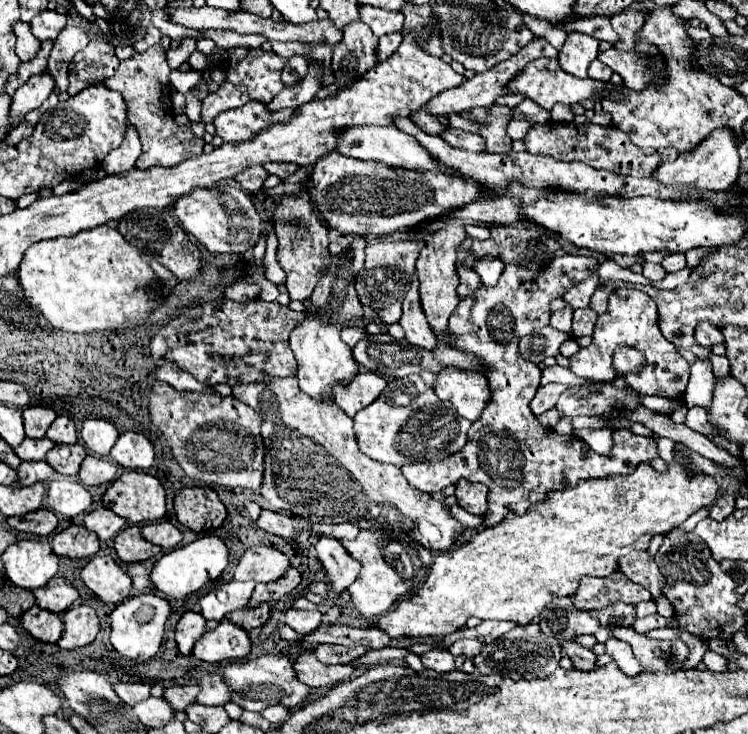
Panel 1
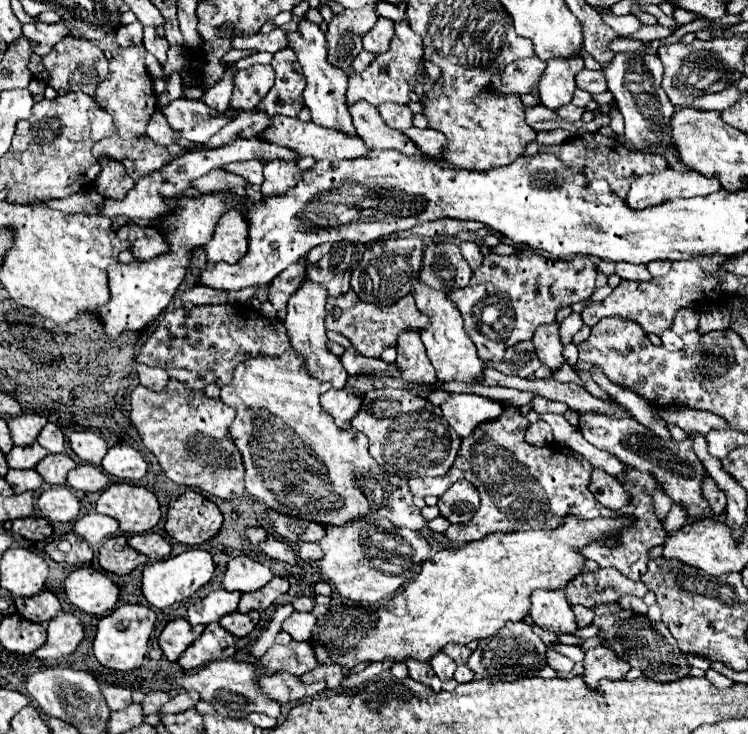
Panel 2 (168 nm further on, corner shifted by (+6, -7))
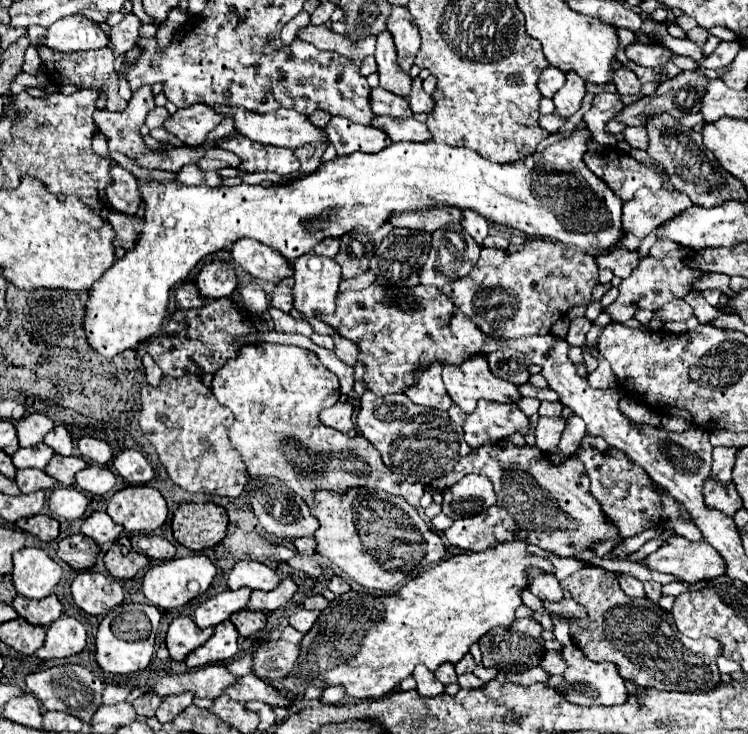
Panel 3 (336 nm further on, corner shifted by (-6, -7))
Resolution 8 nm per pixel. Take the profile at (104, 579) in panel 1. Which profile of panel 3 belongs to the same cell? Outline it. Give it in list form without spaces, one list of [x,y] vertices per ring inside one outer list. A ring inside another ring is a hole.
[[[80,572],[70,590],[76,606],[92,616],[104,616],[124,600],[120,582],[100,572]]]

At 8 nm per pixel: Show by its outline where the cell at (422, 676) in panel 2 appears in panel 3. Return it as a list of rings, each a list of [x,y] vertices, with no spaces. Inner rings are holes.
[[[424,666],[414,668],[412,676],[414,676],[414,680],[418,682],[416,690],[420,692],[420,696],[424,696],[424,698],[434,698],[434,696],[440,696],[440,694],[444,692],[444,684],[442,684],[440,680],[436,680],[436,676],[434,676],[428,668],[424,668]]]

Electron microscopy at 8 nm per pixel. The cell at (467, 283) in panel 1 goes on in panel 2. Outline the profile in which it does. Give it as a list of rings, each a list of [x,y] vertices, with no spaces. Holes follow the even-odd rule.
[[[430,242],[426,248],[424,248],[424,260],[422,260],[422,270],[420,270],[420,282],[428,284],[430,288],[436,288],[436,290],[458,290],[458,288],[464,288],[468,286],[472,278],[472,270],[468,266],[468,262],[464,260],[464,256],[460,254],[460,248],[458,244],[454,242]]]

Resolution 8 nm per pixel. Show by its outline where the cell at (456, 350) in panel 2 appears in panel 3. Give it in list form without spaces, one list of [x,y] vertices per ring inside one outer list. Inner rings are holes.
[[[472,356],[458,366],[444,364],[442,380],[454,404],[458,404],[466,414],[476,408],[480,398],[494,402],[516,402],[520,398],[516,384],[492,374],[486,356]]]

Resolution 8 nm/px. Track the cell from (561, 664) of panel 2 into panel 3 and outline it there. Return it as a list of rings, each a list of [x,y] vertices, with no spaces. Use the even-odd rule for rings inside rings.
[[[548,652],[546,656],[544,656],[544,660],[542,660],[542,664],[540,664],[548,674],[562,674],[564,670],[566,670],[566,660],[562,658],[562,654],[560,652]]]

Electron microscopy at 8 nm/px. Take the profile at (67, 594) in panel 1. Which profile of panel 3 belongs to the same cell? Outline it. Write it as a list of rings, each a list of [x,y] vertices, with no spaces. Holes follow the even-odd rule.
[[[52,594],[44,600],[28,600],[28,598],[16,596],[12,606],[30,624],[48,626],[48,624],[52,624],[54,620],[58,620],[62,616],[62,604],[60,604],[56,594]]]

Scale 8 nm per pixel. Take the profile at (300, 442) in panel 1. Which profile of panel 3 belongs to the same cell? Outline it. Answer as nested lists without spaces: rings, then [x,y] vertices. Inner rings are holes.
[[[268,342],[246,344],[240,356],[228,360],[228,364],[214,374],[212,392],[220,404],[234,412],[234,424],[228,436],[240,452],[248,476],[252,476],[250,480],[276,476],[306,504],[312,504],[314,492],[320,490],[342,498],[350,488],[380,484],[380,488],[420,508],[420,498],[426,488],[422,482],[410,484],[392,474],[376,446],[364,436],[348,438],[318,420],[324,408],[340,400],[340,384],[336,374],[330,372],[316,354],[298,346]]]

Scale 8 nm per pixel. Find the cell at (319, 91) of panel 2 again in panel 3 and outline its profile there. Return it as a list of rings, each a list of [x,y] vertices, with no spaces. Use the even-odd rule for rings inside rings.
[[[332,116],[326,124],[326,132],[340,156],[352,152],[380,152],[382,148],[392,144],[386,132],[378,128],[360,128],[358,124],[352,124],[342,116]]]

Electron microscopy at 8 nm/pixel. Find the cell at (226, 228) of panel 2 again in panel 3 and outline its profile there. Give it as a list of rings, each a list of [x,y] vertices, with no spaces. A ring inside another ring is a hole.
[[[242,238],[234,242],[232,258],[248,274],[260,280],[278,282],[284,276],[292,276],[292,268],[288,268],[288,262],[276,250],[250,238]]]

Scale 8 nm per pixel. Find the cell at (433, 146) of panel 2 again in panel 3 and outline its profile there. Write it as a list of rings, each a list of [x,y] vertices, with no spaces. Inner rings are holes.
[[[378,116],[374,126],[380,130],[386,130],[392,142],[426,142],[432,138],[428,132],[428,126],[418,122],[416,118],[396,120],[390,116]]]

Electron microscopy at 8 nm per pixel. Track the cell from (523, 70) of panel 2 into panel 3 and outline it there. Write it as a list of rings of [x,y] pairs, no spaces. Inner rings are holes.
[[[546,66],[540,74],[540,80],[538,80],[538,90],[542,96],[546,98],[552,98],[556,94],[556,90],[560,90],[564,84],[564,72],[560,72],[560,68],[552,68],[552,66]]]

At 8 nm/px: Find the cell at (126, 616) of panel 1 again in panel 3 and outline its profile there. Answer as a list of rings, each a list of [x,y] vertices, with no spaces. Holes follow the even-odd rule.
[[[122,604],[104,616],[96,634],[96,662],[112,674],[144,670],[154,654],[154,638],[160,624],[160,610],[150,604]]]

